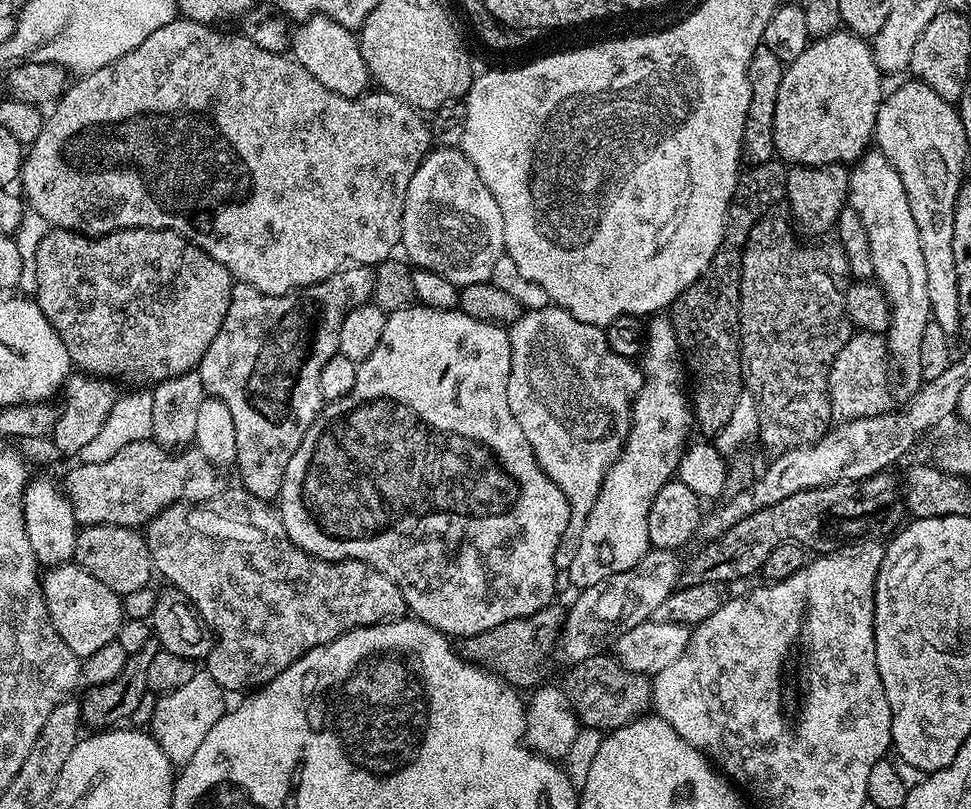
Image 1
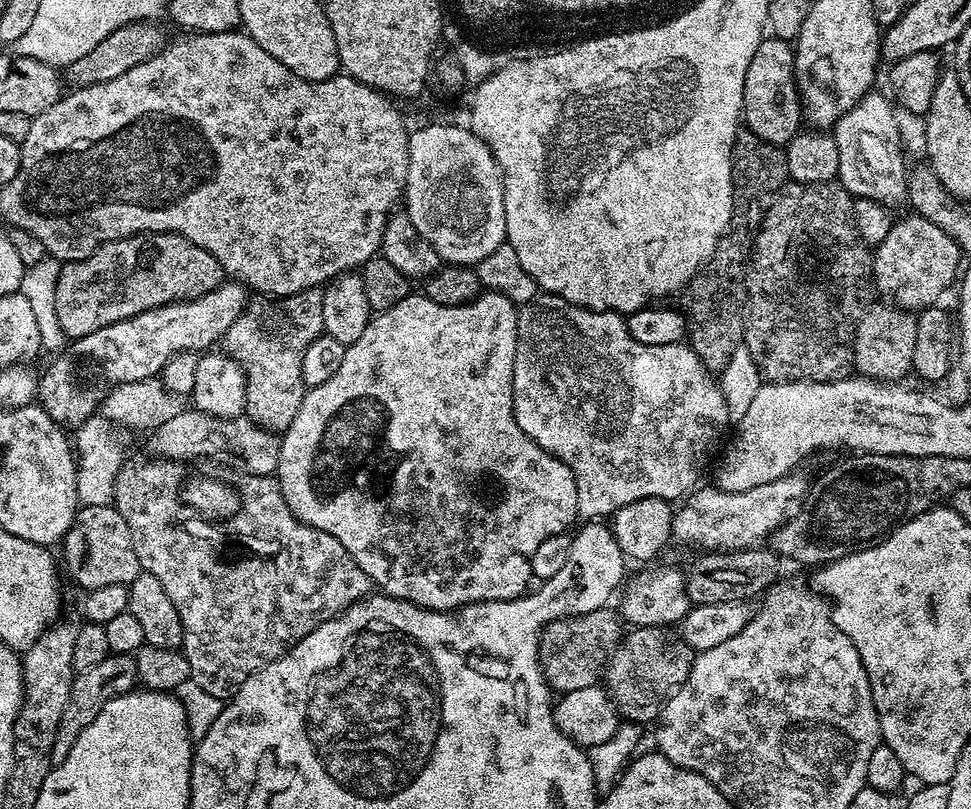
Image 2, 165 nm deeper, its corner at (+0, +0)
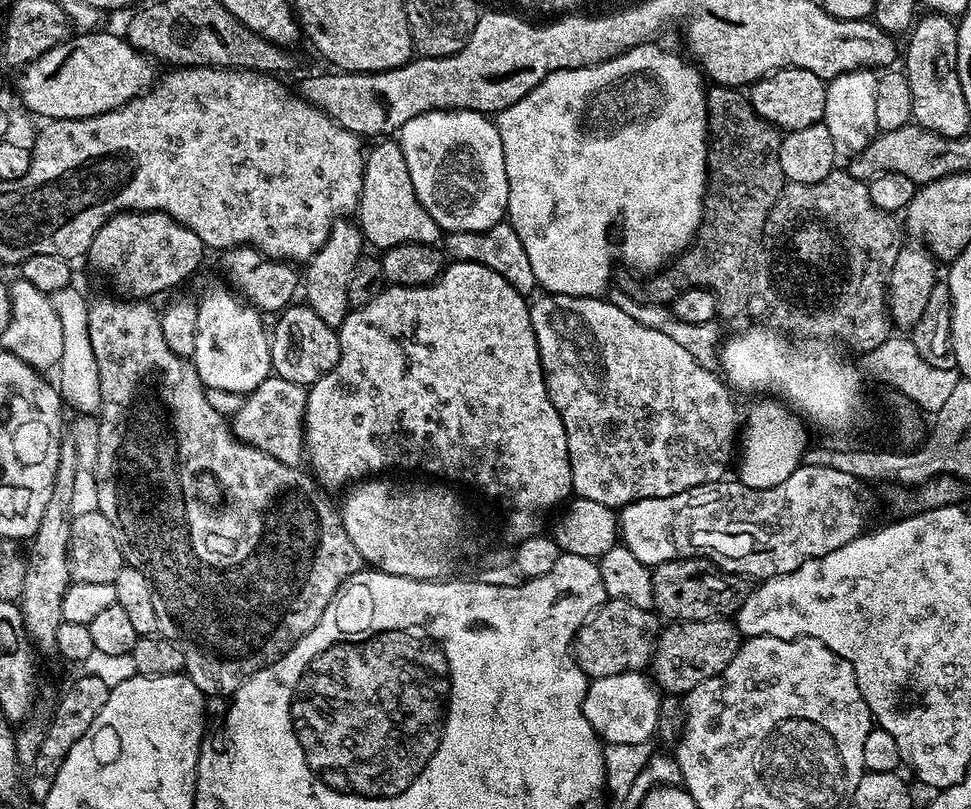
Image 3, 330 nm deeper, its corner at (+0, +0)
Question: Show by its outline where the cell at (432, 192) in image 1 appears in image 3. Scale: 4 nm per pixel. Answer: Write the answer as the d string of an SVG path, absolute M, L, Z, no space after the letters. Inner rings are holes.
M457 108L455 112L427 112L418 114L406 122L398 133L398 143L402 154L406 158L406 170L410 170L410 182L414 182L414 194L418 194L418 202L426 206L426 214L438 222L438 226L445 233L450 232L481 232L490 230L490 226L501 223L508 211L508 179L506 178L506 158L502 154L502 138L498 134L495 123L485 113L471 112Z

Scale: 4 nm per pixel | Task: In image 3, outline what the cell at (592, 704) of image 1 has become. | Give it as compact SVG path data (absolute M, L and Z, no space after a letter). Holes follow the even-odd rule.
M728 618L714 620L681 620L672 622L661 631L652 652L650 676L664 694L687 694L711 676L726 670L740 648L742 637L735 623Z

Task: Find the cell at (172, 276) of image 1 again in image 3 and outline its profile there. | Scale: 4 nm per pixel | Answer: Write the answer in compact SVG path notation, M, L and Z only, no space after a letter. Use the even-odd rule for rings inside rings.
M117 212L111 216L94 234L86 253L86 260L89 260L98 271L104 276L112 279L112 284L121 292L119 295L124 298L152 298L167 288L176 288L183 280L188 280L200 268L204 260L206 249L202 238L169 216L166 212Z

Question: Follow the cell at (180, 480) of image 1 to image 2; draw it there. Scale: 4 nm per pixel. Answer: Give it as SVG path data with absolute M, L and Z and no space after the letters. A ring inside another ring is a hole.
M189 407L188 411L162 422L151 433L152 448L157 457L165 460L192 462L195 456L232 456L237 473L246 476L272 476L278 466L280 441L277 433L252 423L247 415L235 416L233 420L218 420L216 417Z

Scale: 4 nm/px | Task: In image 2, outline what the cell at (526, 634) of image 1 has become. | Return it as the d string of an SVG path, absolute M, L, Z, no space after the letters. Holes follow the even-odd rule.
M605 606L587 612L584 616L567 616L561 620L552 620L544 627L544 633L540 636L540 668L544 671L544 681L553 693L563 694L570 690L586 690L586 686L597 686L601 683L604 670L622 639L622 620L611 607Z

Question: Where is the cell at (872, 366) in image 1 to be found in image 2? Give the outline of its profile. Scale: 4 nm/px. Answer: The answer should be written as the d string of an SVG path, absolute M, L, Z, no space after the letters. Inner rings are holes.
M872 302L869 303L864 309L862 318L860 319L860 321L858 322L858 326L856 327L856 337L854 338L854 342L852 343L852 363L854 365L855 371L861 376L875 378L878 380L887 380L889 382L900 382L905 379L903 377L904 375L909 375L909 373L912 372L912 359L914 358L914 341L918 339L918 322L916 321L917 313L906 308L899 308L897 304L893 304L891 302L880 303L884 304L875 304L875 302Z

